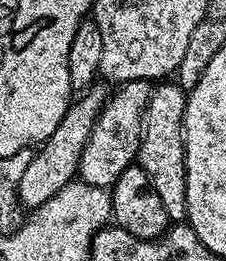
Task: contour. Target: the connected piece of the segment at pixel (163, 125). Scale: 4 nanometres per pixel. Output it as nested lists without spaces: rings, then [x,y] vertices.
[[[159,81],[152,86],[151,96],[147,102],[147,112],[143,115],[143,140],[139,142],[139,158],[137,166],[149,173],[149,181],[153,181],[153,189],[157,189],[157,197],[161,197],[161,205],[165,205],[165,213],[172,224],[186,223],[187,206],[185,205],[185,145],[183,144],[183,114],[187,104],[187,92],[175,81]]]

